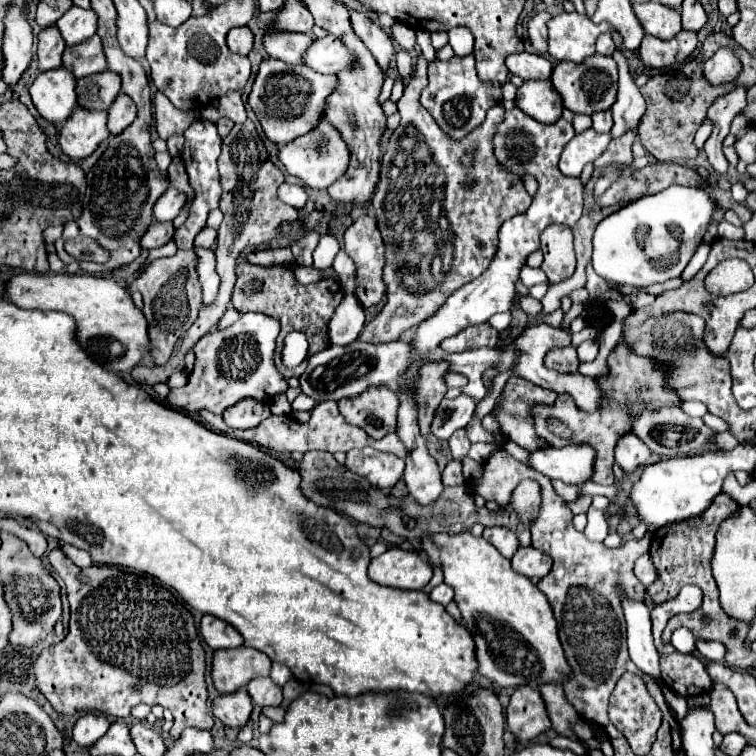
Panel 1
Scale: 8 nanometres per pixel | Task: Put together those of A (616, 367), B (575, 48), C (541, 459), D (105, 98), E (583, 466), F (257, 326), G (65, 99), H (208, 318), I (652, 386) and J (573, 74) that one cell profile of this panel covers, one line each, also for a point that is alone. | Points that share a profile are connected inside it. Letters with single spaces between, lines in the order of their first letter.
A I
B
C E
D
F
G
H
J

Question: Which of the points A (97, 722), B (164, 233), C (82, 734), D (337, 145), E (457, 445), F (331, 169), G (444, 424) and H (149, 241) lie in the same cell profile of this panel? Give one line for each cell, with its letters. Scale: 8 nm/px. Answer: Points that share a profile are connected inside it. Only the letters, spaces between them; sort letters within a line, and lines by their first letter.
A C
B H
D F
E
G

